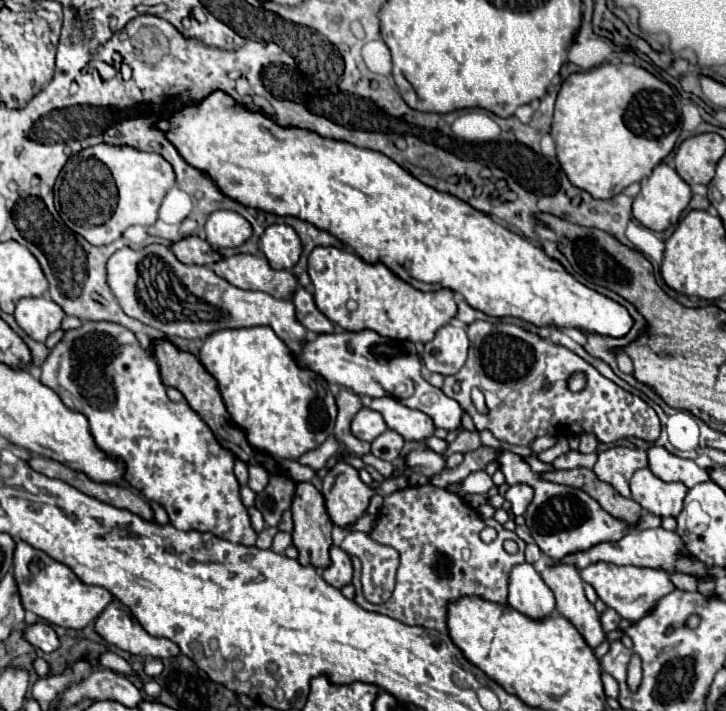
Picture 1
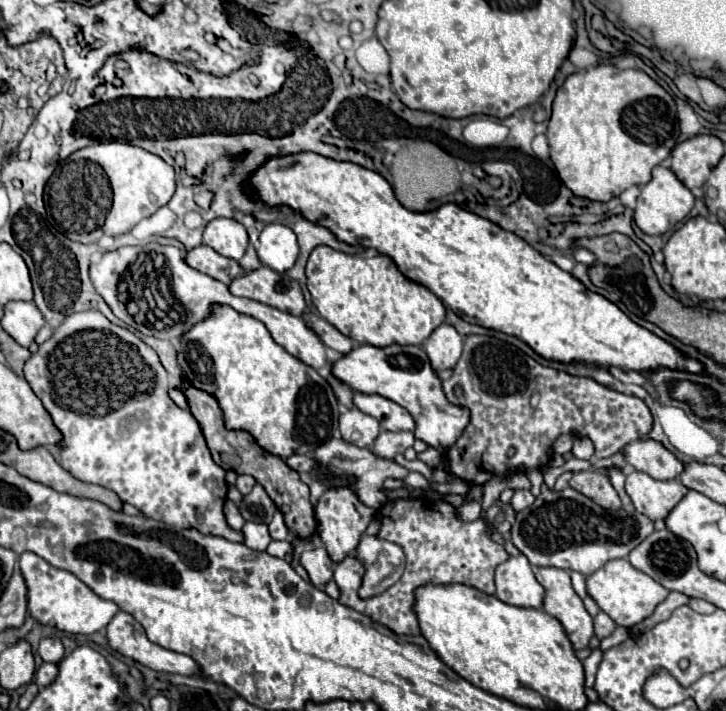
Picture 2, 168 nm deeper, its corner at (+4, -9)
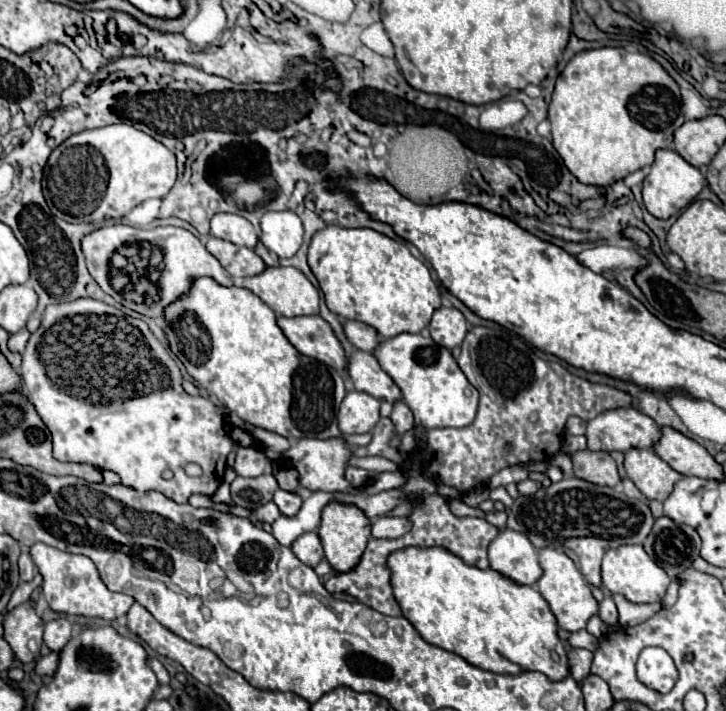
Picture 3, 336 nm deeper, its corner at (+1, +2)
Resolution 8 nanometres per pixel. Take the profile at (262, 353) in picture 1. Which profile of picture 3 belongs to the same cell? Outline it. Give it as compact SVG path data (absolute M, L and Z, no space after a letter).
M198 277L194 285L190 285L190 293L186 297L178 297L174 305L166 307L166 337L172 353L184 363L186 371L204 387L204 379L210 379L206 389L216 395L230 411L234 411L242 421L262 427L266 431L274 431L290 441L316 437L316 439L332 439L342 437L350 447L368 445L372 435L344 435L338 429L336 413L346 395L344 381L336 369L322 365L302 353L298 353L288 337L276 323L276 313L252 291L244 287L224 287L218 285L212 277Z

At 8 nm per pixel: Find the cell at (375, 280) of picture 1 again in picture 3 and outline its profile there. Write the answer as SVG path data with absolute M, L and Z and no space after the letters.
M328 225L312 237L308 265L332 313L372 325L384 339L398 333L420 333L440 307L440 291L428 265L416 259L404 243L374 229Z

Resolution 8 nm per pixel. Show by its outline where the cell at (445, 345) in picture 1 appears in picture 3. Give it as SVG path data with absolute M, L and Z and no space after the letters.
M440 307L434 311L428 329L438 345L452 349L464 341L468 333L468 321L456 307Z

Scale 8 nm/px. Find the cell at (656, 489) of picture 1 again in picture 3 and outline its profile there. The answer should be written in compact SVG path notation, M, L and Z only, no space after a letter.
M628 449L624 453L624 469L648 499L658 501L664 501L672 493L674 483L682 477L652 449Z

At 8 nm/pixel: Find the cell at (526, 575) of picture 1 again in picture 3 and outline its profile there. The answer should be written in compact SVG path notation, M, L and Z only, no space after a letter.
M504 529L488 545L490 567L520 585L534 585L542 577L538 549L524 533Z

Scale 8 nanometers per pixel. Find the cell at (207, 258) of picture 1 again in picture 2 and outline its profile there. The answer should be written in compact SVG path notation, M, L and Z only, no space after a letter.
M197 246L197 248L187 250L185 260L187 260L187 264L191 268L195 268L195 270L199 270L203 274L215 276L223 284L229 284L237 274L241 274L241 268L239 268L239 264L235 260L219 256L209 246Z

